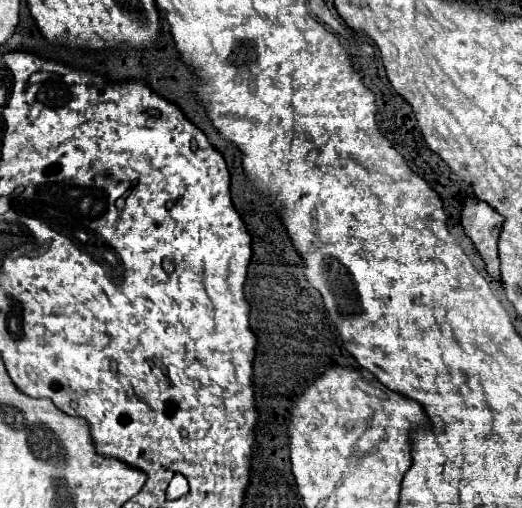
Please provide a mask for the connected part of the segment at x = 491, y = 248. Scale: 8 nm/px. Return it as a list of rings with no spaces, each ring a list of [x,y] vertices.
[[[469,198],[463,208],[461,224],[465,234],[473,240],[481,258],[487,264],[487,272],[499,280],[499,258],[497,258],[497,238],[501,232],[503,218],[483,200]]]

